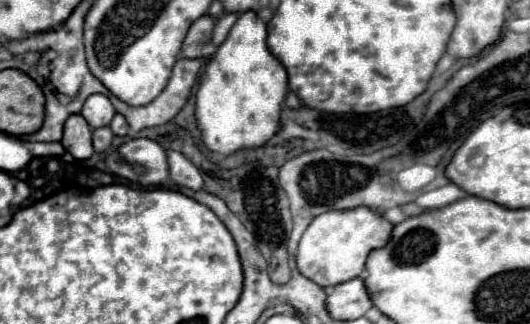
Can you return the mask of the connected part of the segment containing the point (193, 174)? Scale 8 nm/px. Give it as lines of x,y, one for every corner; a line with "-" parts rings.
166,151
168,155
168,171
170,171
170,179
182,187
190,187
190,189
202,189
204,181
200,177
200,171
192,165
192,161
188,161
180,151

